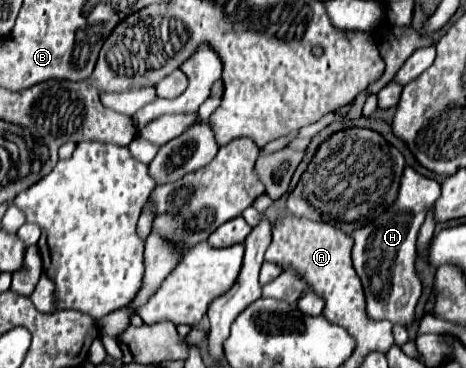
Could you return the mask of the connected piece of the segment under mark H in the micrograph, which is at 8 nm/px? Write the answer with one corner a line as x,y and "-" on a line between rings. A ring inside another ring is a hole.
406,167
400,193
396,203
386,209
380,217
376,217
368,227
356,229
352,233
354,239
354,251
352,261
358,277
362,279
364,295
366,295
366,313
370,319
388,319
390,323
400,323
408,327
416,319
416,303
422,293
420,279
414,271
416,261
416,239
418,231
422,227
422,221
426,217
426,211
434,205
434,201
440,197
440,183
422,177
412,167

